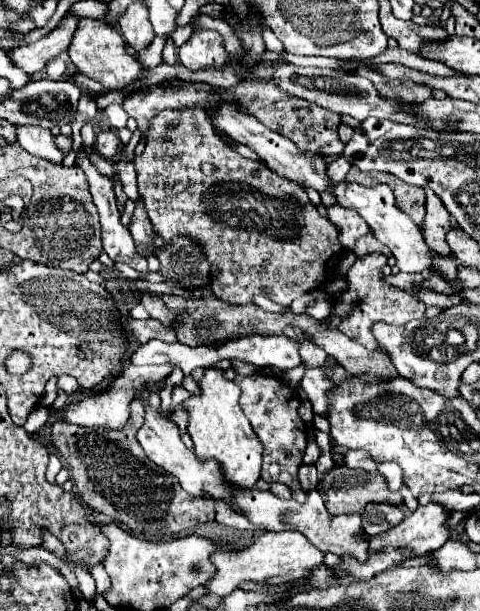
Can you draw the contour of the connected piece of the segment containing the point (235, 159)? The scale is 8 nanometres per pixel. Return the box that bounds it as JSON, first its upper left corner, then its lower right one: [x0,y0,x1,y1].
[133,107,343,309]

